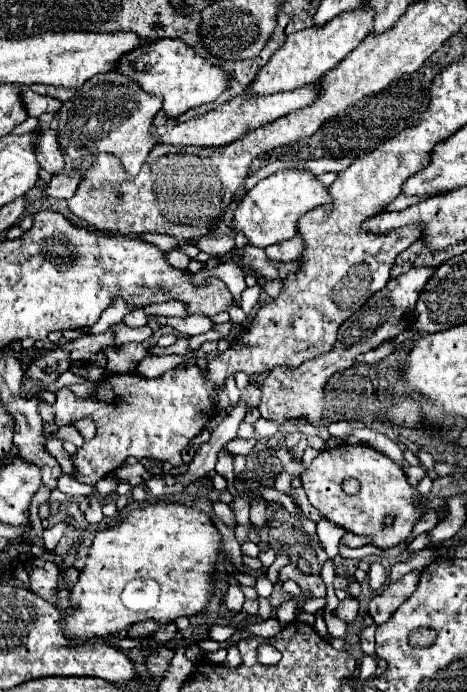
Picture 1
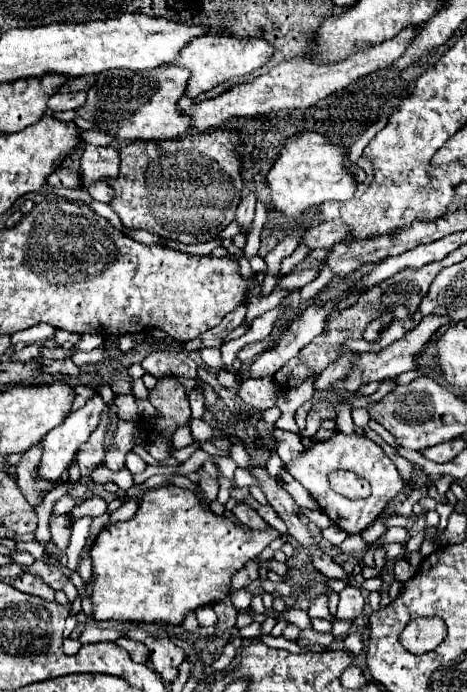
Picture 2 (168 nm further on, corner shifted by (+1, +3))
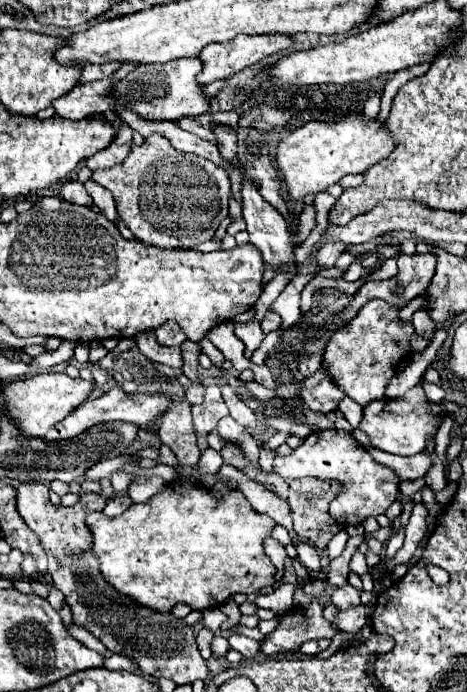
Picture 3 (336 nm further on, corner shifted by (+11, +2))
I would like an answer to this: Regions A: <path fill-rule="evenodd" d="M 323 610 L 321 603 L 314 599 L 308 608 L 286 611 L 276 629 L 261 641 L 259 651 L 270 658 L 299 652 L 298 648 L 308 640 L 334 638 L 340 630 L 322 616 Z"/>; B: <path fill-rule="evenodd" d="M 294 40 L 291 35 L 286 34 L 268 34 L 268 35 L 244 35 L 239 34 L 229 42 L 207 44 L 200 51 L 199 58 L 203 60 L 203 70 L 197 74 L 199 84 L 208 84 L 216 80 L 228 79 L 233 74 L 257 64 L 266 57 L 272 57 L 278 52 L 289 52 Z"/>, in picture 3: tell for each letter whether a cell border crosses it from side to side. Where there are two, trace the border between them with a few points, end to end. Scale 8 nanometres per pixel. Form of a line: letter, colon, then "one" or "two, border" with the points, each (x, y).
A: one
B: one

